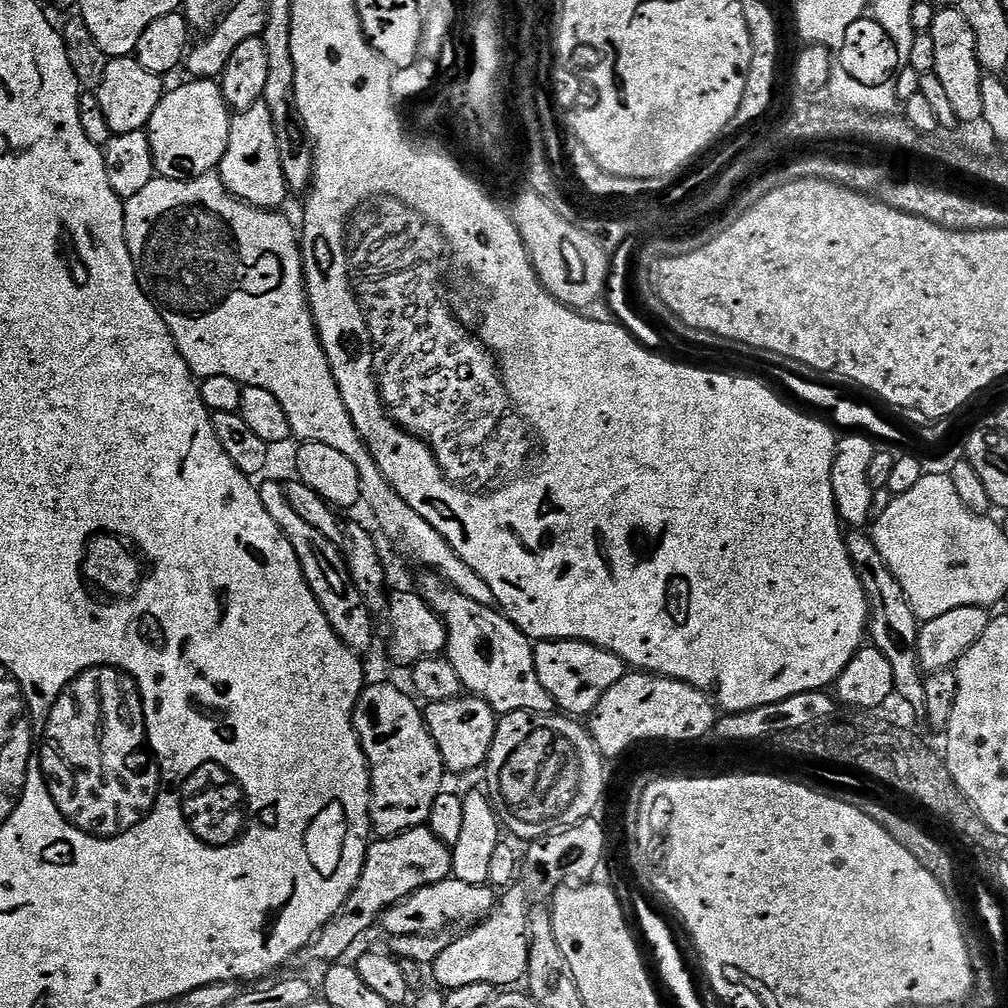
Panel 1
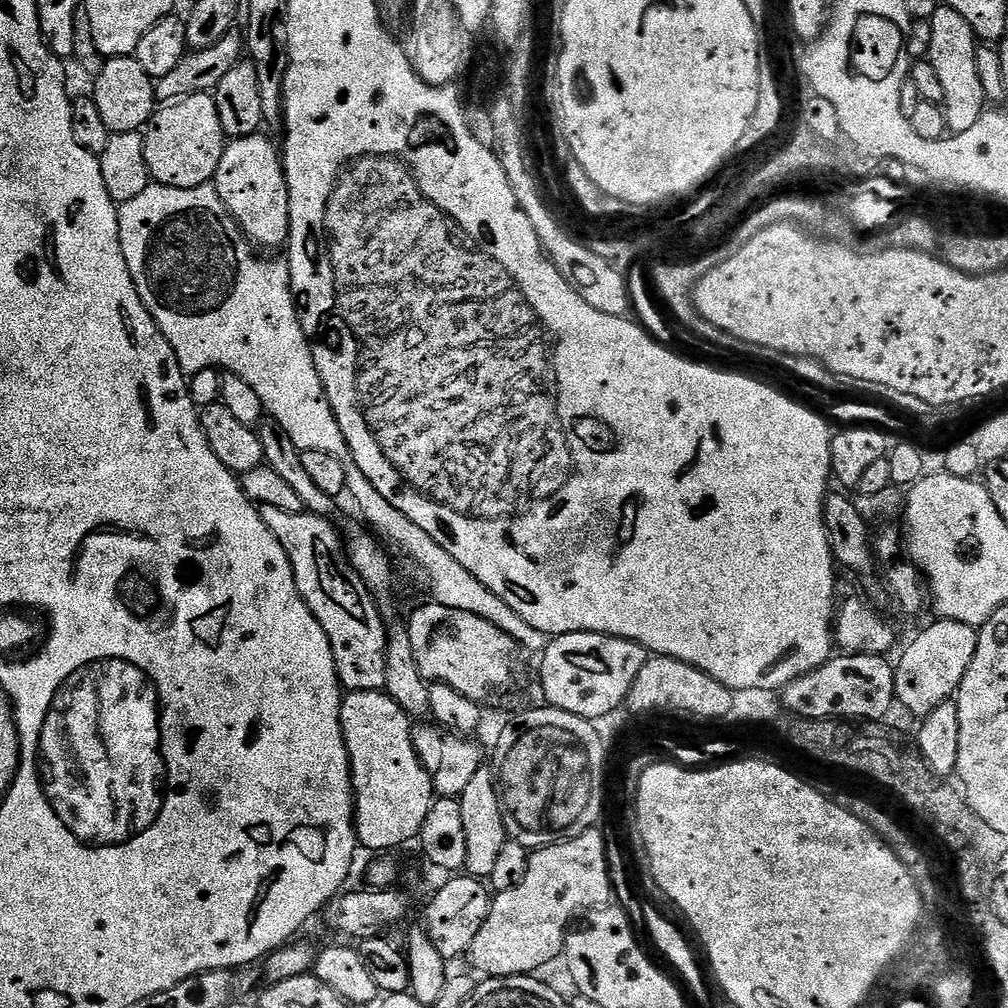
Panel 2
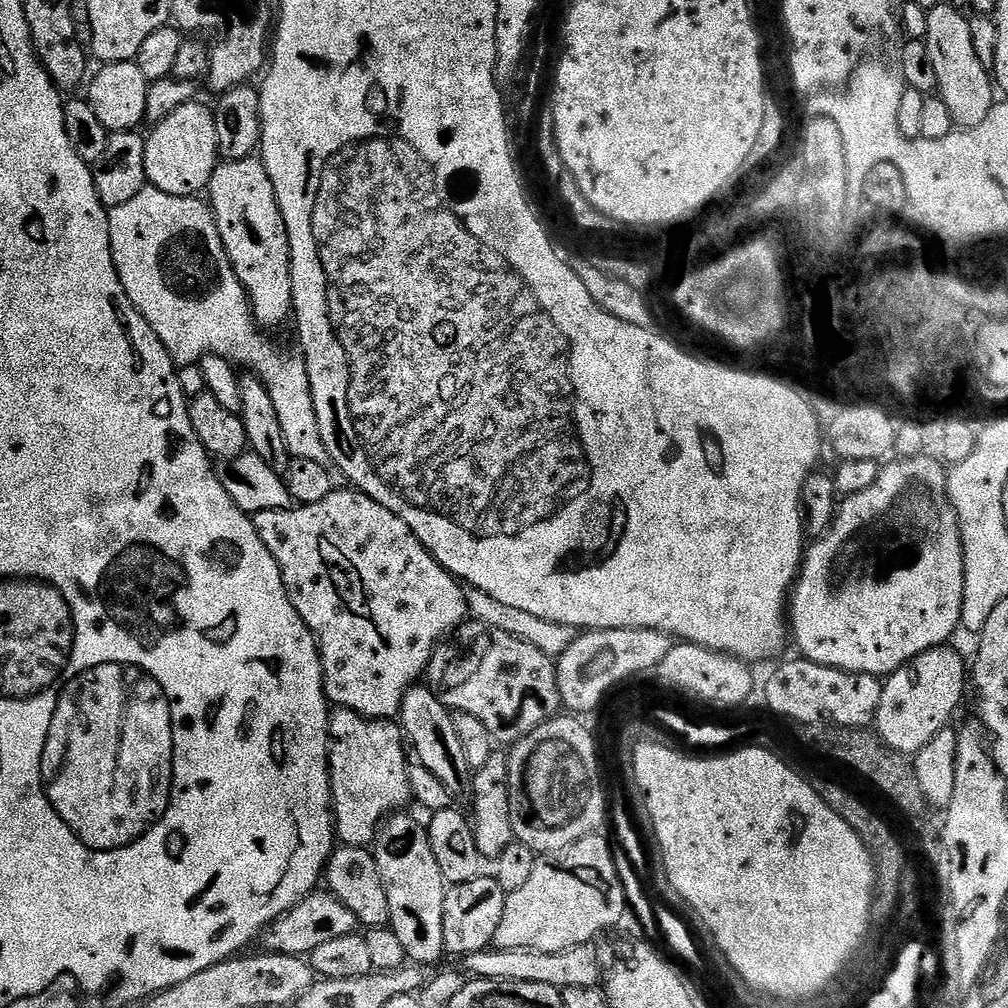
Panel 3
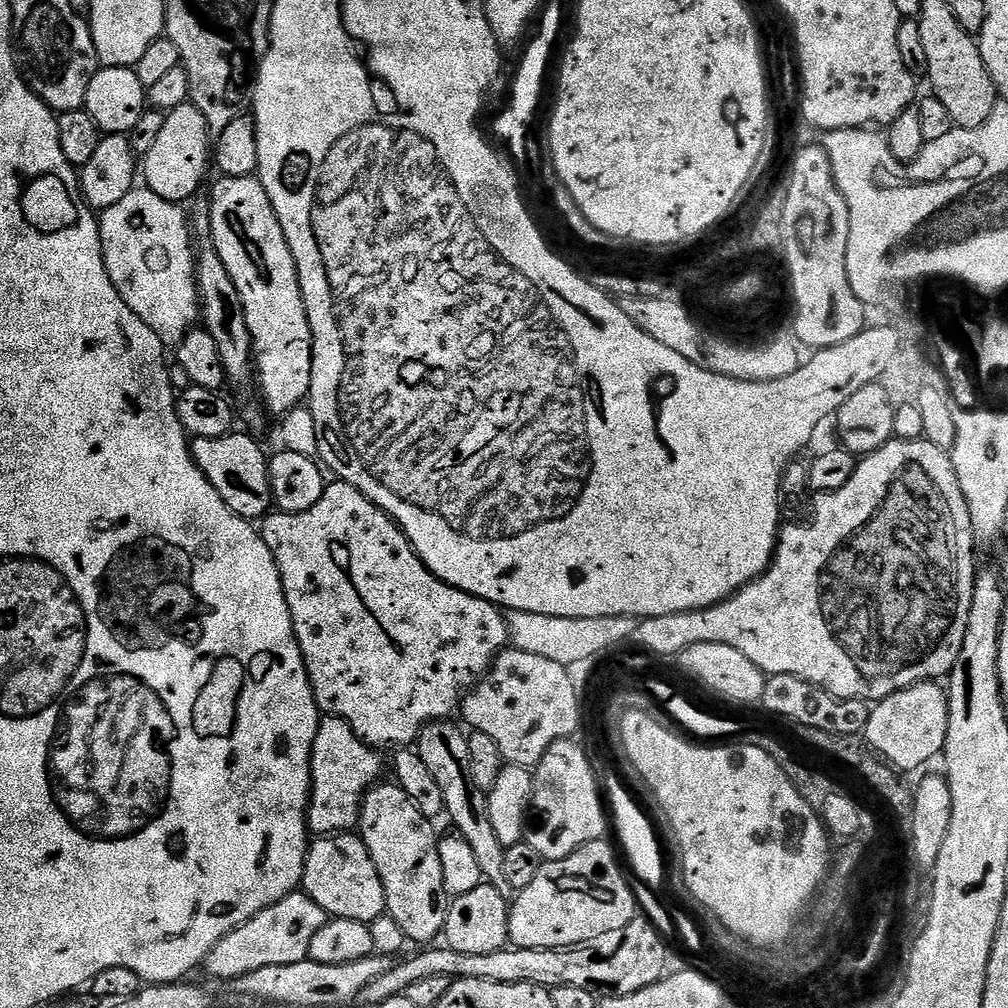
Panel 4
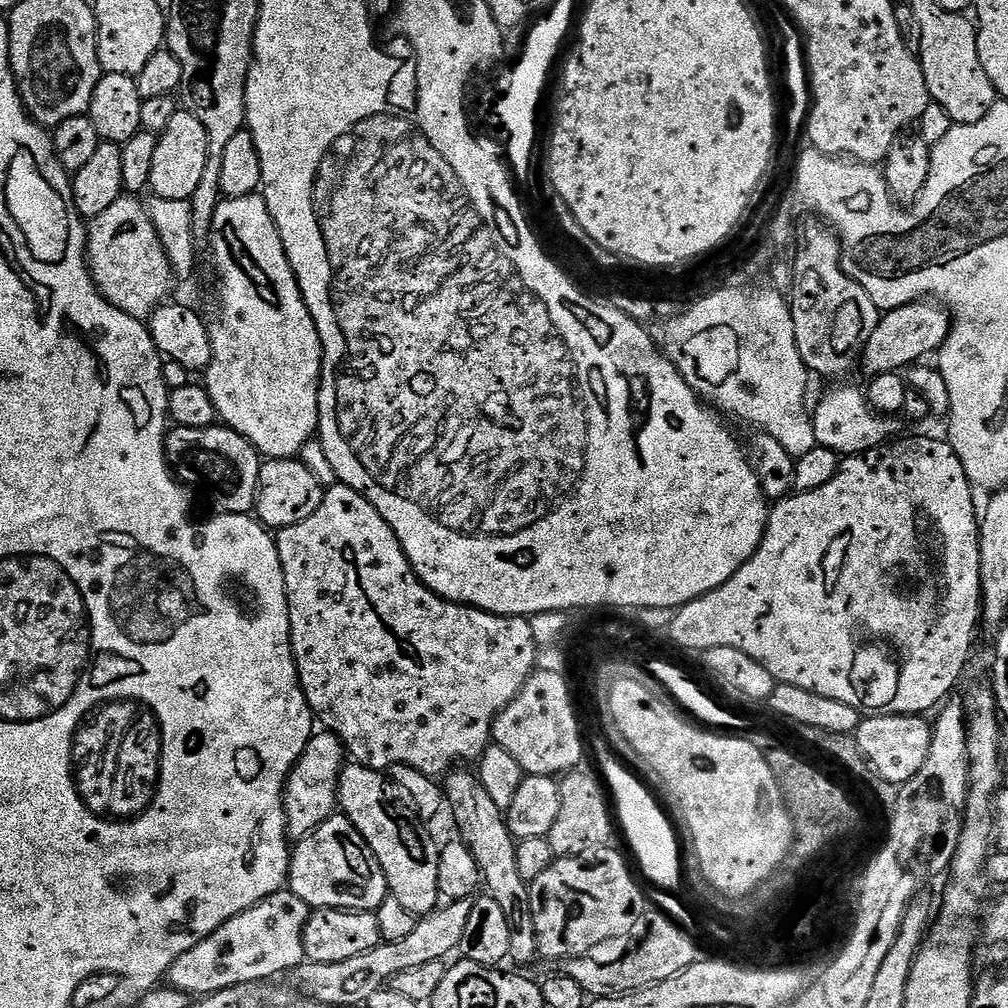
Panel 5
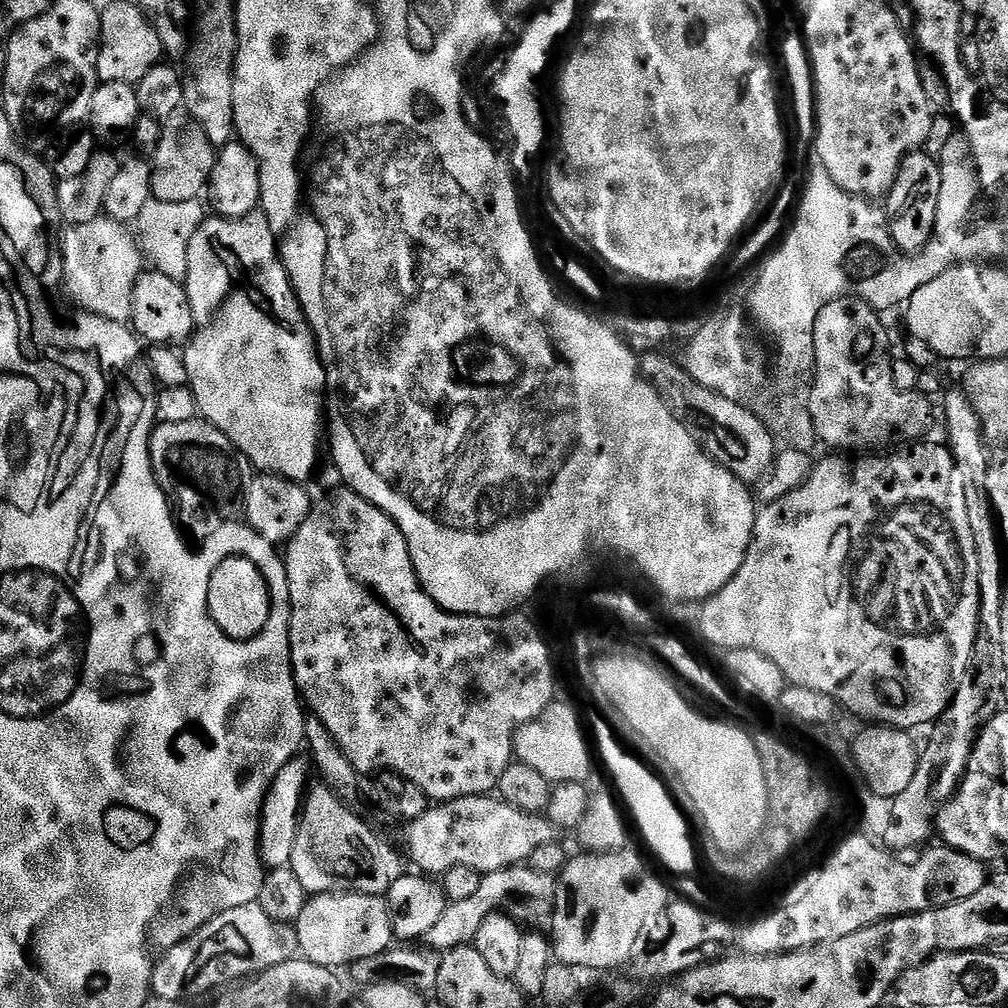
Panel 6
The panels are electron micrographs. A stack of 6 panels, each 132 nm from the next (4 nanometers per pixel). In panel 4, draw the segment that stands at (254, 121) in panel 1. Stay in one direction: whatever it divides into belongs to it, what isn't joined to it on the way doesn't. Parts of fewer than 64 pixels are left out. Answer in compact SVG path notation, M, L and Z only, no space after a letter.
M255 175L220 176L217 181L212 188L212 196L210 195L211 247L218 250L222 266L226 266L230 278L234 278L234 286L238 286L238 298L242 298L242 306L246 310L246 326L250 326L254 372L258 377L258 388L264 391L263 403L269 413L293 412L307 401L312 385L312 331L302 298L294 254L286 242L282 222L278 222L278 214L274 214L270 194L266 194L259 178Z

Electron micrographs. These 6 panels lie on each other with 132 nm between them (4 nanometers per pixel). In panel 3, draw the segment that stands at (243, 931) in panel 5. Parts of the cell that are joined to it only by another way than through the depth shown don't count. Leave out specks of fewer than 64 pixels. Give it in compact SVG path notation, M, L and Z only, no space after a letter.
M313 891L299 900L293 908L273 920L262 933L263 947L270 952L281 952L291 956L311 957L318 946L334 938L346 938L357 931L358 921L352 910L344 905L331 891Z

